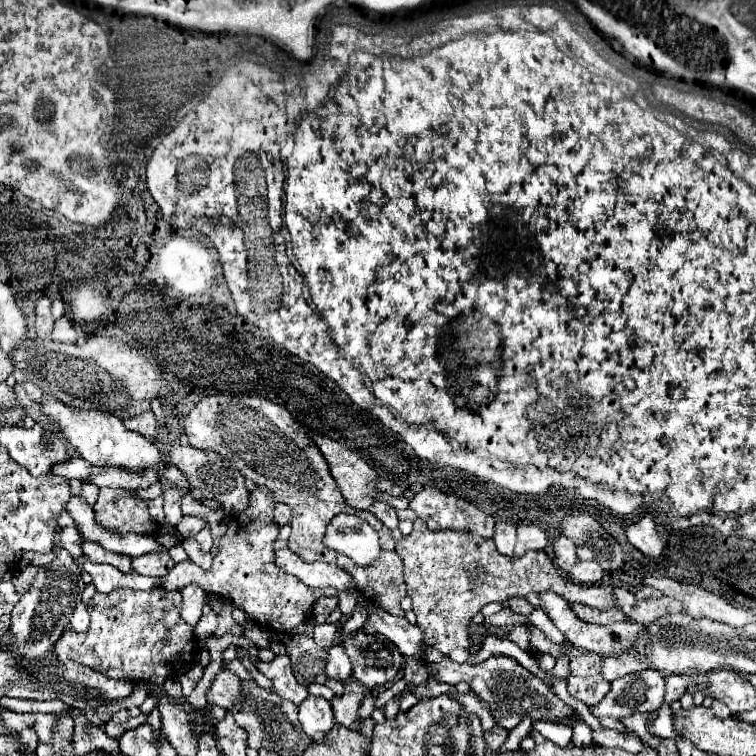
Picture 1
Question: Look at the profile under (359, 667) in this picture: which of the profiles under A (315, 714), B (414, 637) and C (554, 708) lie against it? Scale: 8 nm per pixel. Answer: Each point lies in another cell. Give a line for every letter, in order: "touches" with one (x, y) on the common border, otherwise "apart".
A: apart
B: touches (385, 638)
C: touches (402, 666)

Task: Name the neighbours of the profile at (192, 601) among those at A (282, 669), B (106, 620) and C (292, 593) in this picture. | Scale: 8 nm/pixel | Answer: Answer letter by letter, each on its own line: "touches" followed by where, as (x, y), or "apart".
A: apart
B: touches (180, 610)
C: touches (197, 586)

